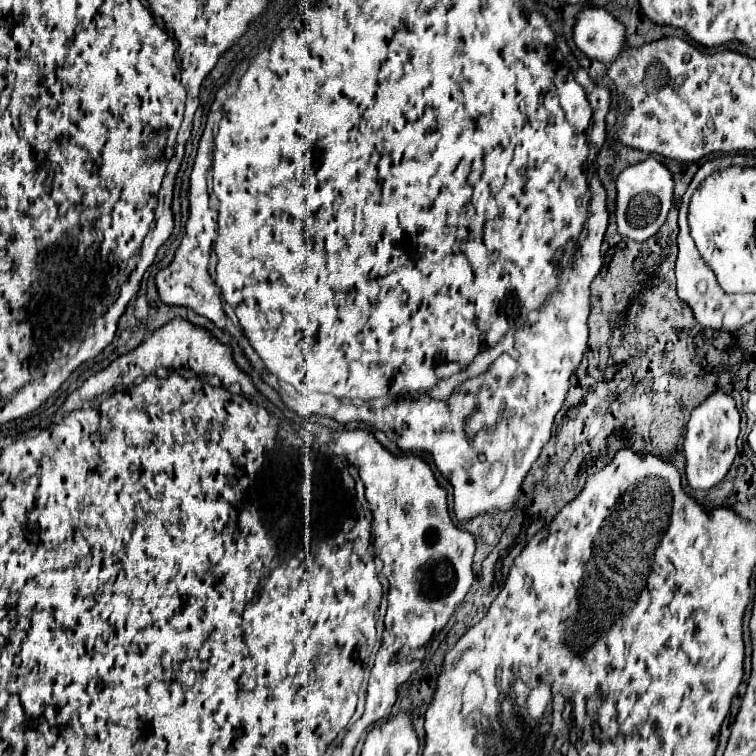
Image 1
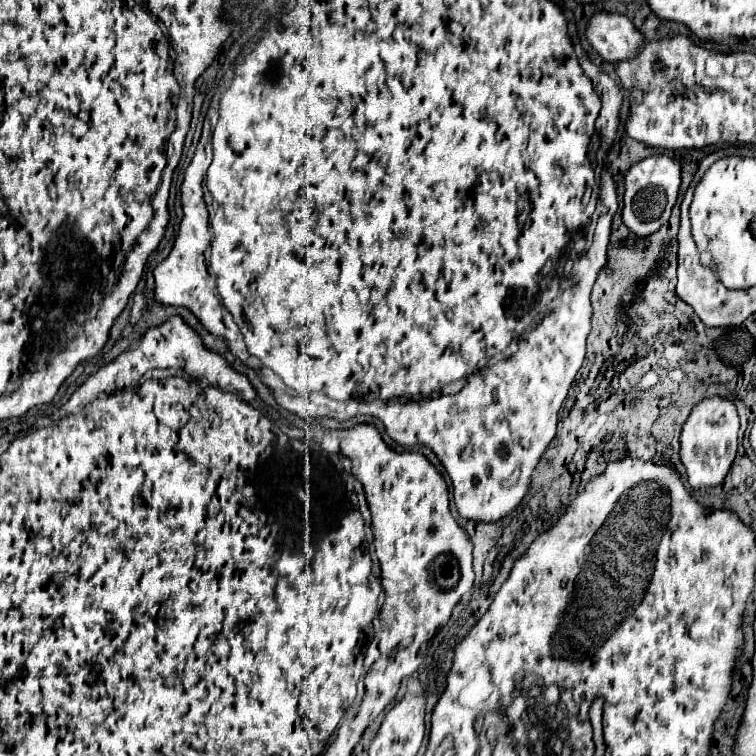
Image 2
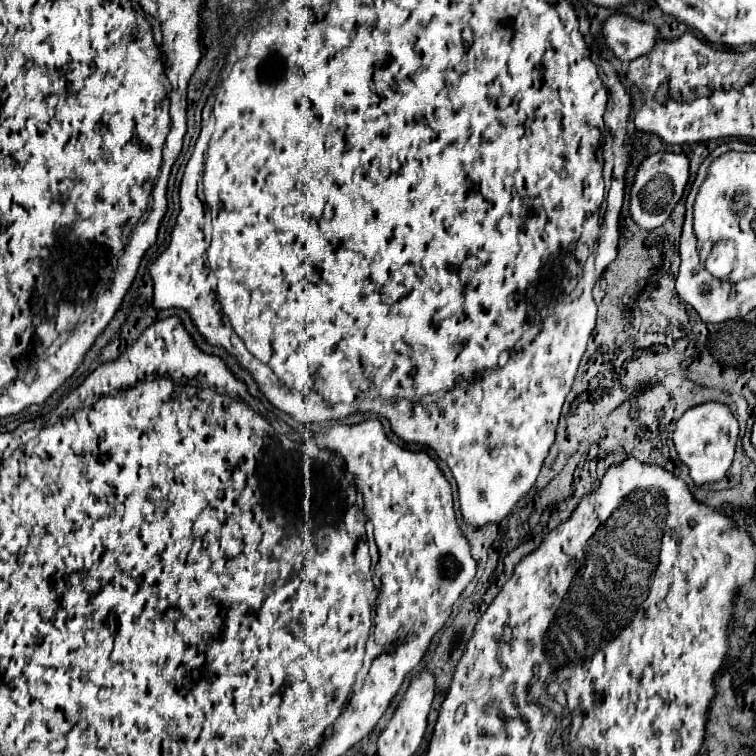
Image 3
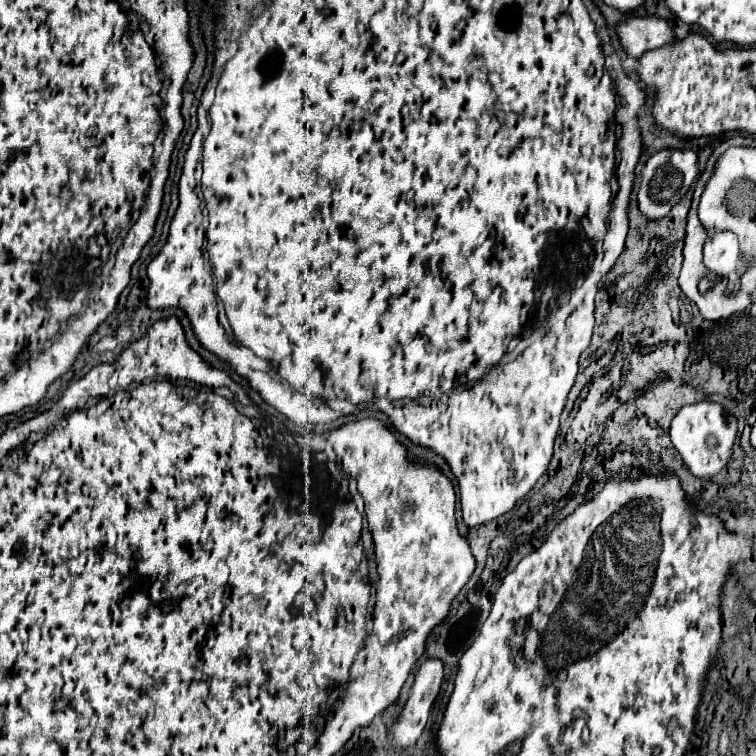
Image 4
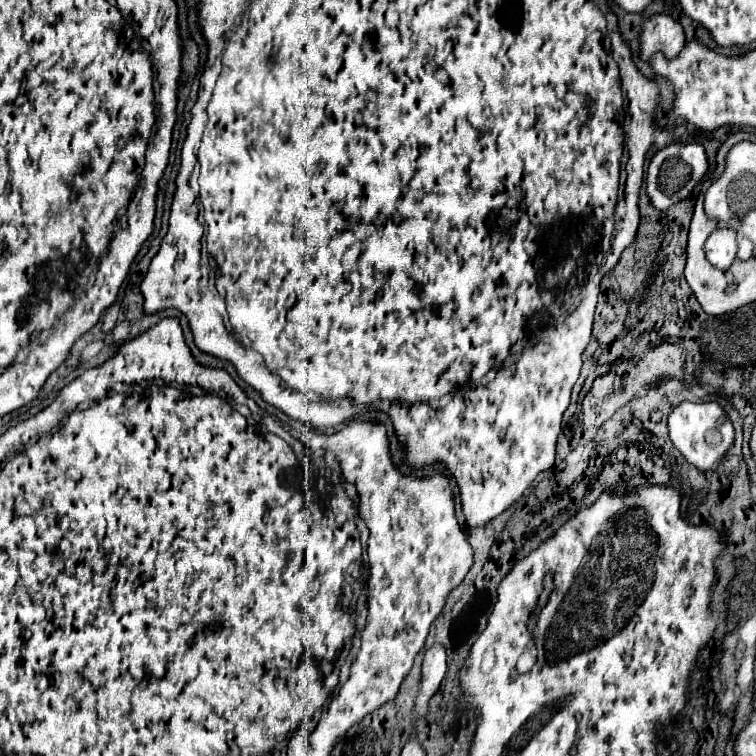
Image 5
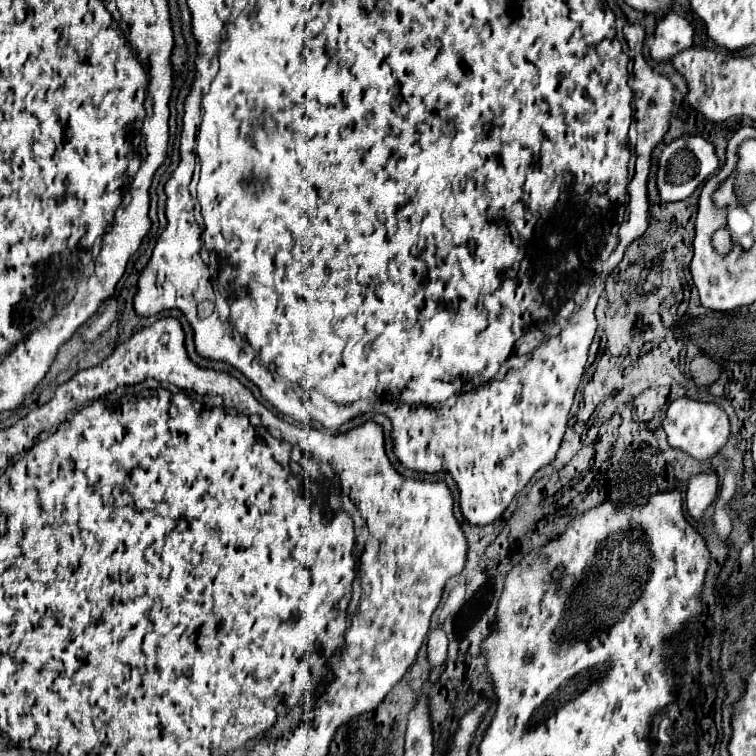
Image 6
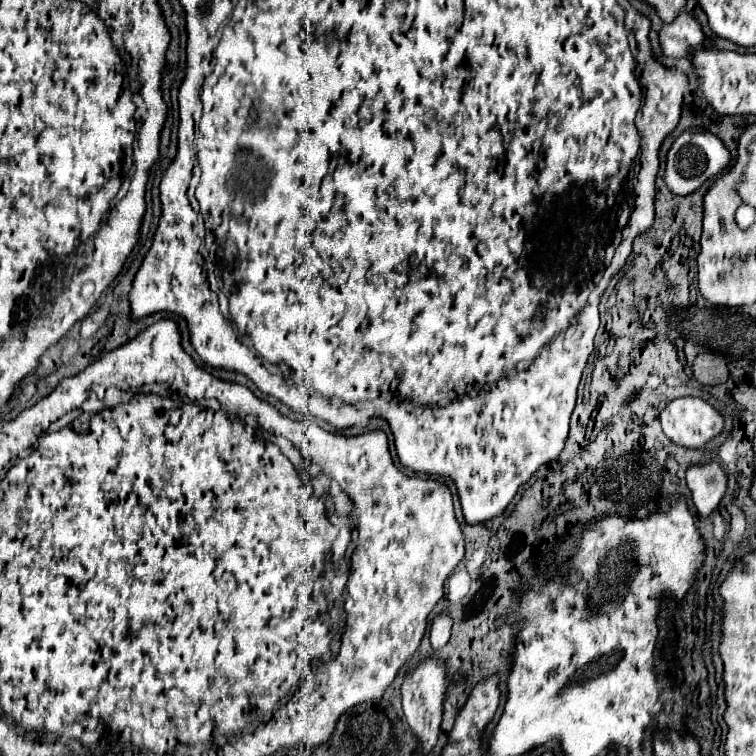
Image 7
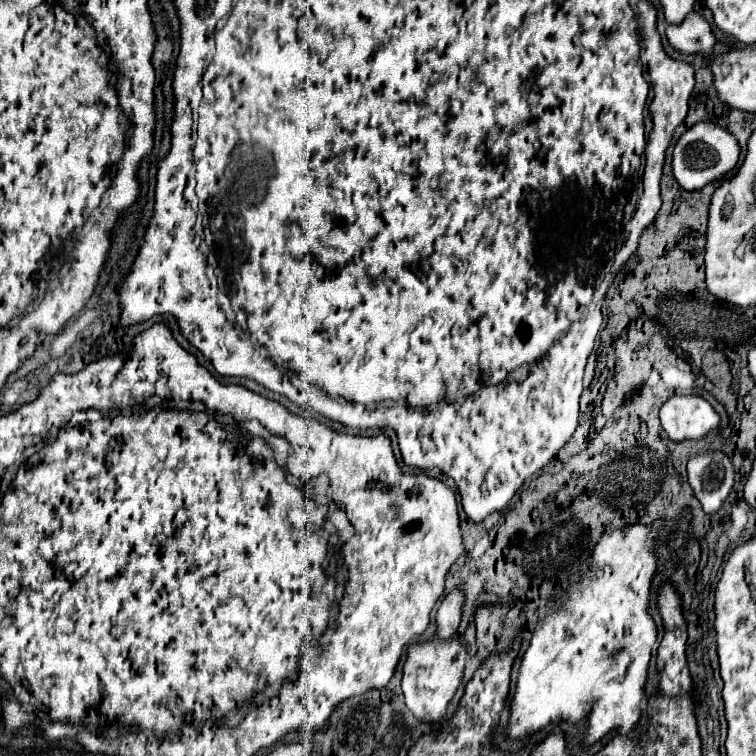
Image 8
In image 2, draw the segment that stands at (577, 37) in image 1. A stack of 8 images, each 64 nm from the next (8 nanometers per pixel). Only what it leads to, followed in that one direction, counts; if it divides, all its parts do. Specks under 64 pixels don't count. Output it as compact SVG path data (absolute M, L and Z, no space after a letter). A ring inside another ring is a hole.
M610 12L592 16L586 38L598 50L598 54L610 62L630 60L644 46L644 34L636 30L632 20Z

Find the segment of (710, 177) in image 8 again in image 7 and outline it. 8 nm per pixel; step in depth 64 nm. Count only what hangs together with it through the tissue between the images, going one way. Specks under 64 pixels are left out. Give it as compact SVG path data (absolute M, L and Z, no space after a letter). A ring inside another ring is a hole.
M690 128L682 136L676 138L676 142L672 144L668 152L664 182L674 194L686 196L698 190L710 178L716 178L718 174L726 172L730 164L732 164L732 150L716 134L706 132L704 128Z

